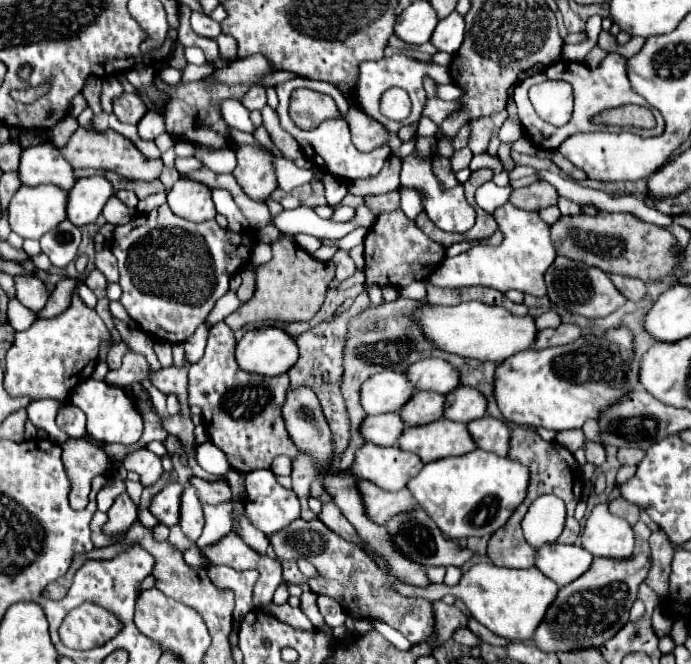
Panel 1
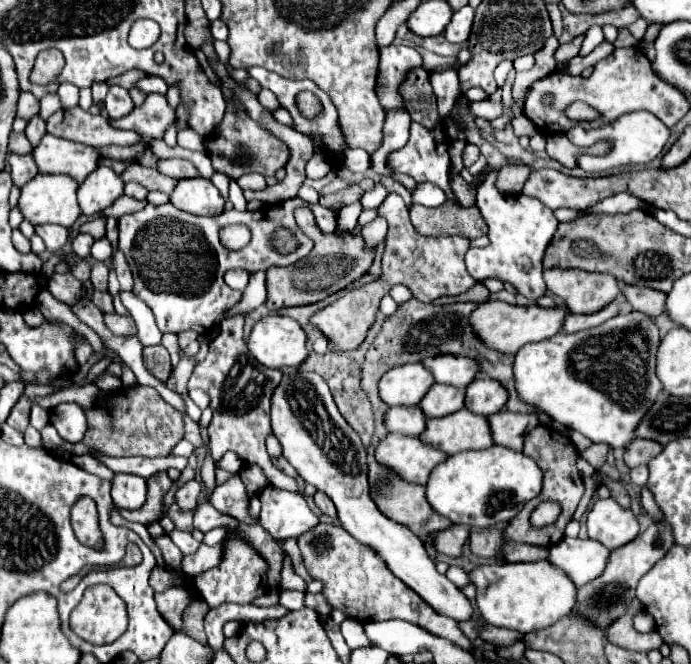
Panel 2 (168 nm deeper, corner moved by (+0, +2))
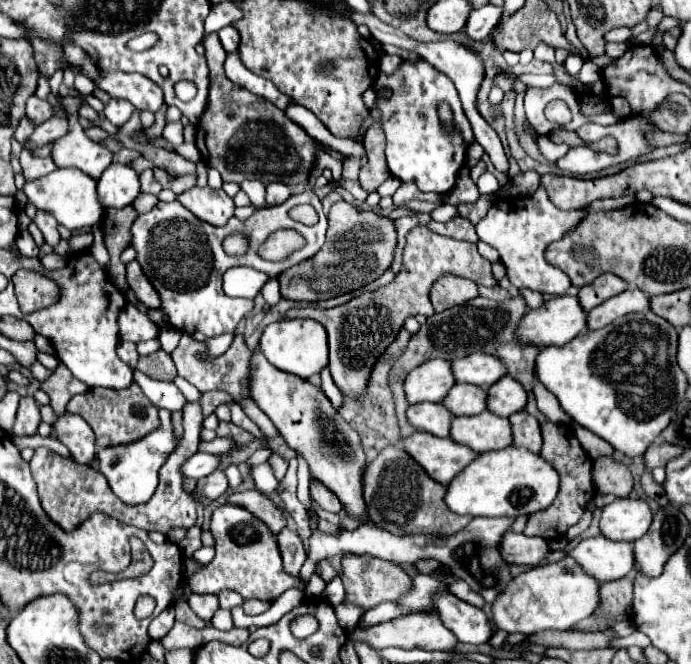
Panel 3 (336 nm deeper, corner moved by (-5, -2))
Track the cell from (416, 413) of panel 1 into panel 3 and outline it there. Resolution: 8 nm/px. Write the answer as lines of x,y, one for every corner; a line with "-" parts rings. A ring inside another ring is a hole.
455,384
449,394
443,398
443,406
453,416
469,416
469,414
481,414
485,406
485,390
475,388
471,384

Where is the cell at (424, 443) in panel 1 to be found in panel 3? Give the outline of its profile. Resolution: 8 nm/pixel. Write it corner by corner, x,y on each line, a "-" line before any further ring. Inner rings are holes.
491,412
475,416
459,416
451,420
451,434
455,442
469,446
473,452
483,454
489,450
501,450
511,444
511,426
507,418
499,418

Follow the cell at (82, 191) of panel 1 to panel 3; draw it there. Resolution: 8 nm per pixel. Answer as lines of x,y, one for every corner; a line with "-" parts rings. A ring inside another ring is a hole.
111,164
97,180
97,200
103,208
125,208
139,192
139,176
125,164

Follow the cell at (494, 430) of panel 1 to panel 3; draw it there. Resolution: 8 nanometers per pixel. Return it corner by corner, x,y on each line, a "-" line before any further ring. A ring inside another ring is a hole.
515,412
509,416
511,430
513,430
513,446
523,446
531,452
541,450
541,430
539,422
529,416
527,412

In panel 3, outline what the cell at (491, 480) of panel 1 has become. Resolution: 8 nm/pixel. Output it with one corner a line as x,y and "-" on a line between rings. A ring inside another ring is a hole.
507,446
503,450
493,450
479,454
467,468
459,472
447,486
445,504
451,512
459,516
493,516
493,518
515,518
529,516
537,510
547,508
559,490
559,474
551,464
547,464
539,454
527,448

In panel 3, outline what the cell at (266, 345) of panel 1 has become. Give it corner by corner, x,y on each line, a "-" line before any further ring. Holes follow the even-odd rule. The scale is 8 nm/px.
281,320
269,324
261,334
259,350
275,368
305,380
327,366
327,334
315,320

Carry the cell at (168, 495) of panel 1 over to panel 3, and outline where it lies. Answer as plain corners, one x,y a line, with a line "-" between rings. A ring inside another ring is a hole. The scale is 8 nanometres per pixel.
215,470
211,476
205,476
197,480
197,492
209,500
219,498
227,490
227,478
221,470

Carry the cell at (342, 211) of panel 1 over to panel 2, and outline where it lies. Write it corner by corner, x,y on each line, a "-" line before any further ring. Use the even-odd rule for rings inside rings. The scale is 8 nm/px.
290,198
278,204
264,206
256,212
238,212
230,210
222,216
202,218
188,212
178,210
170,202
162,206
148,204
144,210
122,216
120,222
120,240
118,250
124,252
132,274
134,274
134,294
144,300
154,316
160,332
182,332
182,330
196,330
200,334
206,334
210,328
214,328
230,310
234,304
242,300
242,292
232,290
224,282
224,272
230,268
248,268
250,272
268,270
272,266
290,266
298,262
300,258
308,256
312,250
312,240
298,228
294,220
294,208
298,206
310,206
316,222
320,224
322,232
334,230
334,212
320,206
320,204
308,204
302,198
-
228,224
246,224
252,230
252,240
246,248
240,252
230,252
220,244
218,230
-
276,228
290,228
300,248
298,252
292,252
288,256
282,256
270,248
270,236
-
150,274
156,274
152,278

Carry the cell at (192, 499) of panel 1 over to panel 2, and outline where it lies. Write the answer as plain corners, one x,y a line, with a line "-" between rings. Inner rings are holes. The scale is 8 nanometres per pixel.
204,502
196,508
194,514
194,528
198,528
200,532
208,532
212,528
226,528
226,540
224,540
224,554
220,564
206,570
204,574
194,578
194,588
198,590
198,594
208,602
210,608
220,606
222,602
236,602
236,604
250,604
254,598
258,598
264,588
266,588
266,572
268,572
268,564
266,560
260,556
260,552
254,550
252,544
248,544
240,534
238,534
238,522
222,512
218,512
210,502

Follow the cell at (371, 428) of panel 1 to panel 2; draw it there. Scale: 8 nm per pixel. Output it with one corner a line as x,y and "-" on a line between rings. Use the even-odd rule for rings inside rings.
392,406
386,414
386,428
406,436
420,436
426,428
426,420
418,406

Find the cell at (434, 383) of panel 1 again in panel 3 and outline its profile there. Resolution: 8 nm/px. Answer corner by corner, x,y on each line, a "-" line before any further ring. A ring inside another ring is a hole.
481,352
465,356
461,360
453,360
451,370
453,370
455,382
475,384
483,390
487,390
491,384
495,384
505,374
503,364
499,364
495,356
483,356

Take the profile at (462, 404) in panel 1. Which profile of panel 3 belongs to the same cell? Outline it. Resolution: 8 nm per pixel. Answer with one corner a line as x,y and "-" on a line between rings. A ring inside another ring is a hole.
509,376
499,378
487,390
487,410
503,418
523,410
525,402
527,402
527,392
523,390
523,386
519,386

